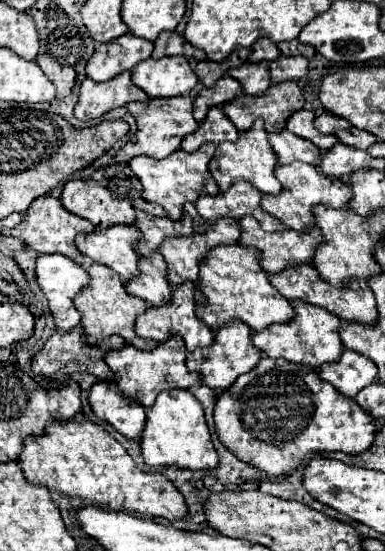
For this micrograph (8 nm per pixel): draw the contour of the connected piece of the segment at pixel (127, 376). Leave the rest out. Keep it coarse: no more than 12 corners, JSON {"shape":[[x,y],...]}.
{"shape":[[183,338],[155,350],[111,350],[105,362],[125,396],[151,408],[161,390],[189,388]]}

